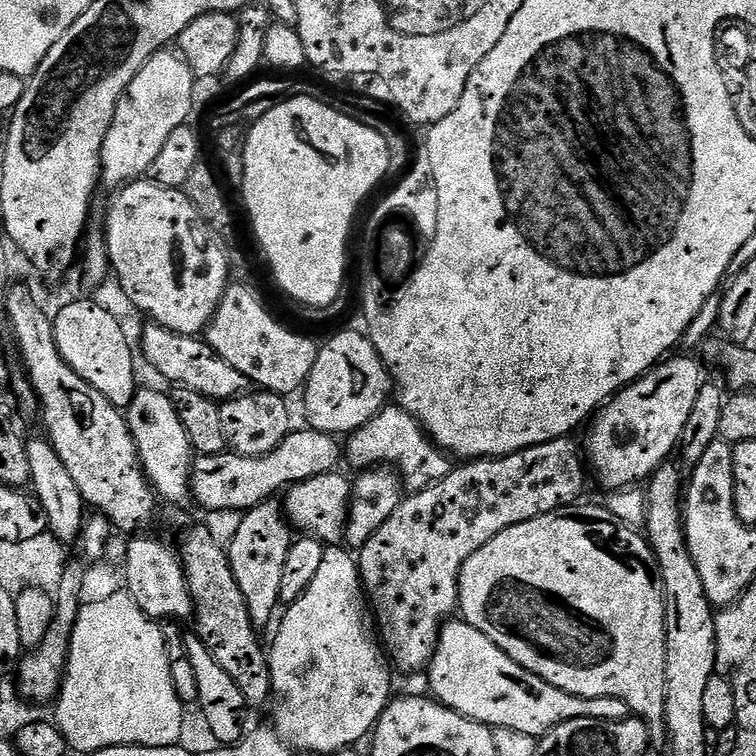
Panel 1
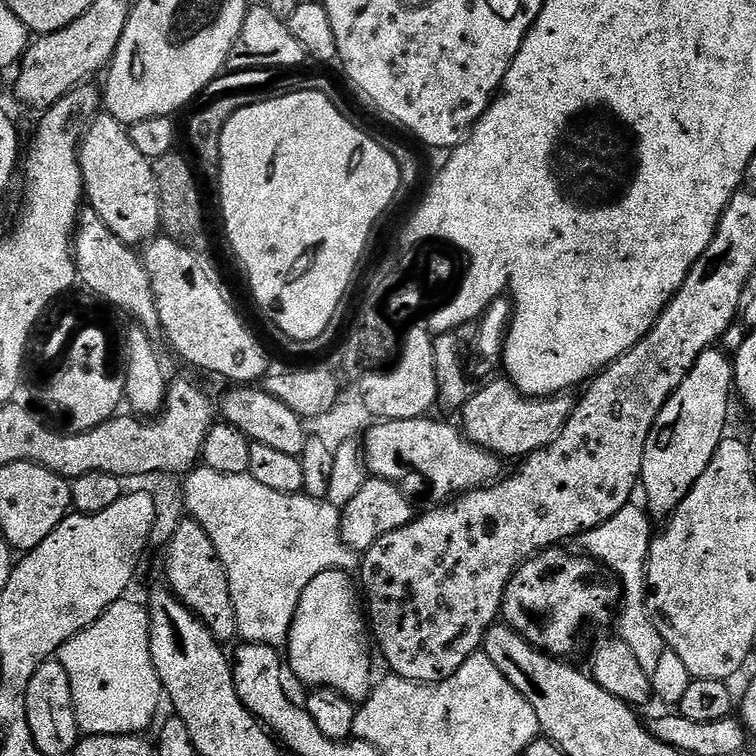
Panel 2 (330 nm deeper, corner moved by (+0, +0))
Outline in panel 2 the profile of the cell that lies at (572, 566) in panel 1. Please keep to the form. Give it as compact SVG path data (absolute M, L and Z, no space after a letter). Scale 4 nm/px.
M557 546L531 556L512 575L512 581L504 591L502 609L503 623L520 632L522 638L526 638L541 652L557 658L571 657L568 655L575 650L576 639L584 624L604 624L611 616L613 619L613 609L622 600L619 583L609 579L601 565L587 554L575 556L566 549Z

